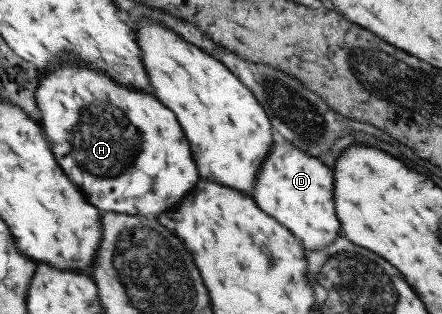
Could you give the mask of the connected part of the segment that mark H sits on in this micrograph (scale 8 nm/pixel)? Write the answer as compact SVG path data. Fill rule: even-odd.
M67 52L59 54L59 61L59 67L41 74L41 84L37 88L37 105L43 113L41 124L46 139L51 143L52 149L55 149L59 165L67 169L71 181L75 181L87 193L89 201L101 211L159 215L167 209L175 209L199 181L197 163L191 153L192 147L175 112L153 92L119 85L107 73L93 66L81 65L75 58L69 58Z

